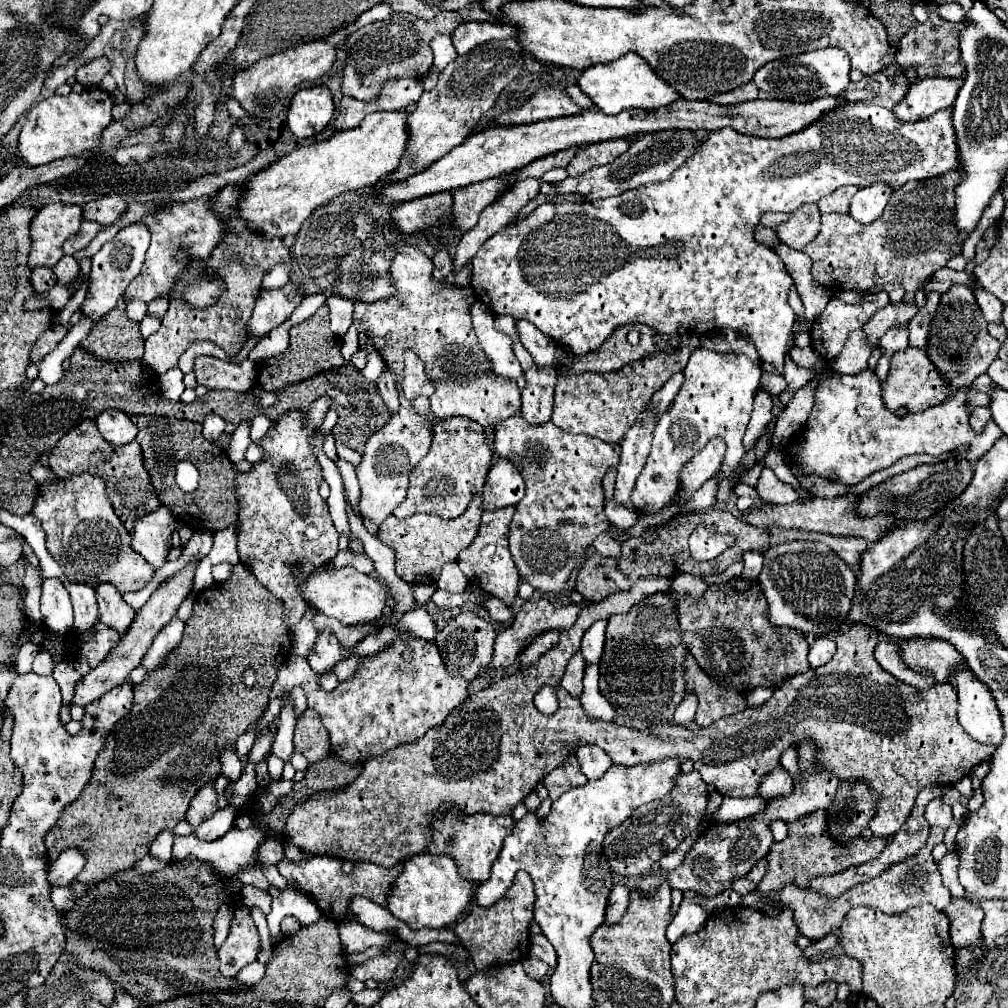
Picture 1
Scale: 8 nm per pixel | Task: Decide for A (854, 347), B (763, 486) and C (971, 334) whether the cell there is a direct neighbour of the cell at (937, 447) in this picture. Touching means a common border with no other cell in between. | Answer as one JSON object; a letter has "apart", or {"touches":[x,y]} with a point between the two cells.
{"A":{"touches":[849,374]},"B":"apart","C":{"touches":[969,385]}}

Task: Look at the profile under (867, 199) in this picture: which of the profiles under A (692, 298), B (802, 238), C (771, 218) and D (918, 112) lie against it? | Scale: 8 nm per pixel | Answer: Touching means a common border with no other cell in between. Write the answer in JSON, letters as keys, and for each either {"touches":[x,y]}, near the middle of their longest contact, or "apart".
{"A":{"touches":[878,181]},"B":"apart","C":"apart","D":"apart"}

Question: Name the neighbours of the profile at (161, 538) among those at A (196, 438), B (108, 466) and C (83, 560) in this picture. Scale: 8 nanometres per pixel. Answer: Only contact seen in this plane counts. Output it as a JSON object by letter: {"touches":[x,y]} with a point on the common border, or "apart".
{"A":{"touches":[170,510]},"B":{"touches":[142,515]},"C":{"touches":[139,554]}}

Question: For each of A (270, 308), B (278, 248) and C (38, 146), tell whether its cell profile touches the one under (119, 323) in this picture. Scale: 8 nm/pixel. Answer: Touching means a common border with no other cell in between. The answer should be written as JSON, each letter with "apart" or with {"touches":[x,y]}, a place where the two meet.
{"A":"apart","B":{"touches":[144,349]},"C":"apart"}

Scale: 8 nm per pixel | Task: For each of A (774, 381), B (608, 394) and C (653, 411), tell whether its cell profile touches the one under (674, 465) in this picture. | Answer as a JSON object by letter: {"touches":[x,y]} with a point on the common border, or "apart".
{"A":{"touches":[760,380]},"B":{"touches":[689,357]},"C":{"touches":[652,438]}}

